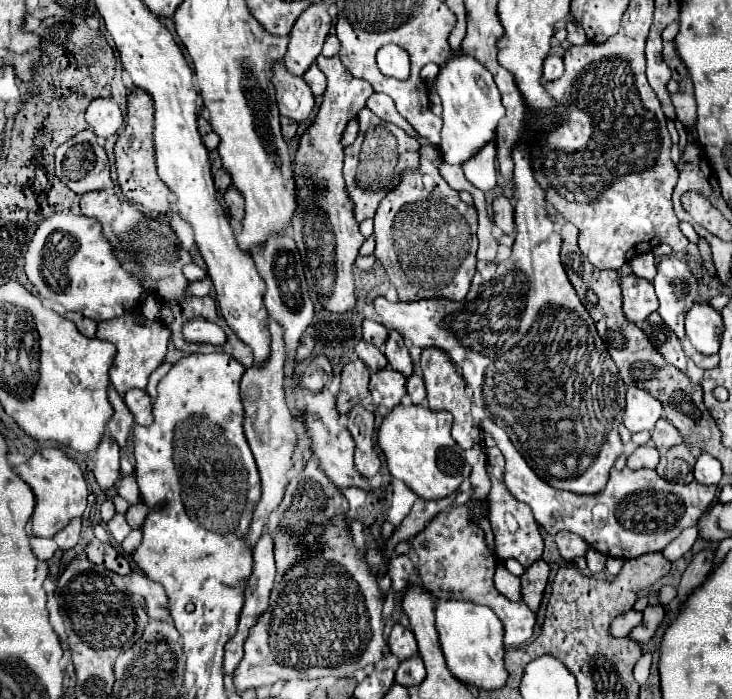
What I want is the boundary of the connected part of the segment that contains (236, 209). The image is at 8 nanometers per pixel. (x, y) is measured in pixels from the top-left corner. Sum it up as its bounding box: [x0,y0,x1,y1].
[225,185,243,229]

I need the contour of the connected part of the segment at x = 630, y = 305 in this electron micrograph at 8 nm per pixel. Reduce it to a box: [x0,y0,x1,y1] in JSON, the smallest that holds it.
[621,275,657,323]

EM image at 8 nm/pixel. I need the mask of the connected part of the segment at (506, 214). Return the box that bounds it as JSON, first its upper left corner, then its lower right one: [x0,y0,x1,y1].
[493,197,513,235]

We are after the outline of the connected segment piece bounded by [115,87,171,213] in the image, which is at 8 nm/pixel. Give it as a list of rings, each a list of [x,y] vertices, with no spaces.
[[[135,87],[127,97],[127,125],[119,133],[119,139],[115,143],[115,165],[119,175],[119,185],[125,193],[125,197],[131,203],[139,203],[149,211],[155,213],[167,213],[169,211],[169,189],[159,179],[155,171],[155,151],[153,151],[153,101],[151,95],[143,89]]]

